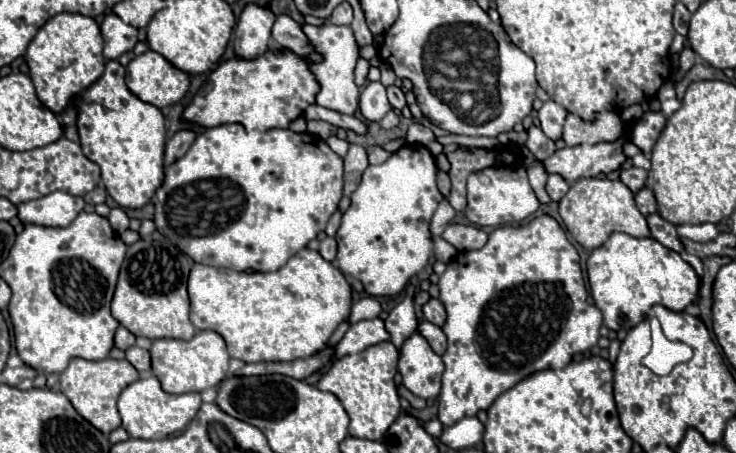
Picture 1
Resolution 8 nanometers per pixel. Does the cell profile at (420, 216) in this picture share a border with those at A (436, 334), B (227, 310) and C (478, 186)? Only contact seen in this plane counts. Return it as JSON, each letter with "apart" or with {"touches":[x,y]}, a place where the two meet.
{"A":"apart","B":{"touches":[341,270]},"C":"apart"}

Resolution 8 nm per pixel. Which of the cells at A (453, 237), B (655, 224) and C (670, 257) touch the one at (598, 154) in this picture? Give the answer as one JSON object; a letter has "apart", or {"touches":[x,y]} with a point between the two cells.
{"A":"apart","B":"apart","C":"apart"}

